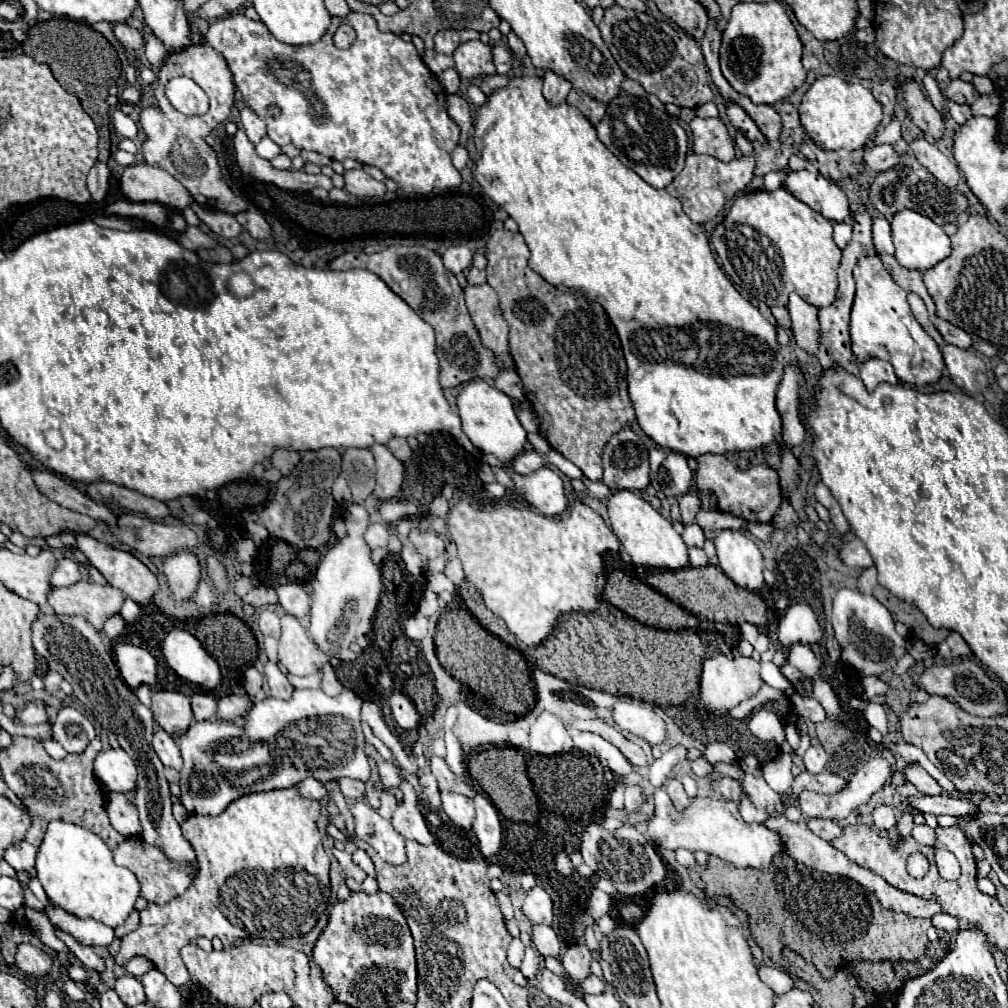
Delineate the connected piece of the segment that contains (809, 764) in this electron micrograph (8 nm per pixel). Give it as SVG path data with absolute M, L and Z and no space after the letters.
M812 745L804 753L804 767L808 773L822 773L826 769L826 763L828 763L828 755L822 749L822 745Z

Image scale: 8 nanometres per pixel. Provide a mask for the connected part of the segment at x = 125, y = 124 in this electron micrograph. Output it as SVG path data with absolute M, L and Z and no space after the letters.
M116 109L116 111L114 111L112 116L112 124L118 135L128 137L128 139L136 139L136 133L138 133L136 123L134 123L128 115L124 115L120 109Z

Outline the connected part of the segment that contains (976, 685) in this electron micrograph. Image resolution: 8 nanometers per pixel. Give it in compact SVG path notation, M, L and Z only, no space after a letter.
M954 659L954 671L952 665L934 665L928 667L920 681L920 689L926 689L930 695L940 695L958 705L960 709L980 715L980 717L994 717L994 715L1004 715L1006 713L1006 691L1000 683L990 679L982 667L978 667L974 661L968 663L968 659Z

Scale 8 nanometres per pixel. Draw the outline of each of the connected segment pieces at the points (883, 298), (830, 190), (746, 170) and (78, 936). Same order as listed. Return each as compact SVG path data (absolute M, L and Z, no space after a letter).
M874 255L860 259L854 267L854 281L856 297L852 305L850 337L856 363L862 365L868 359L884 359L894 367L896 377L906 385L924 387L936 383L942 377L942 371L946 369L942 351L914 319L906 301L906 291L892 281L880 257Z
M788 171L788 191L818 211L832 223L844 223L850 219L850 207L844 191L834 181L824 179L816 171Z
M692 153L686 157L686 165L684 169L674 177L674 181L666 187L666 191L670 195L674 195L676 199L680 199L684 213L694 221L694 223L706 223L710 219L714 219L720 209L732 201L736 197L738 191L746 189L746 185L752 181L754 177L754 169L756 169L756 157L754 153L750 155L742 155L736 157L728 163L714 159L712 155L698 155Z
M48 903L44 907L44 913L48 915L50 923L56 929L72 935L82 945L88 945L88 947L110 945L110 941L116 937L114 929L111 927L106 927L94 919L80 919L80 917L64 911L62 907L58 907L54 903Z

